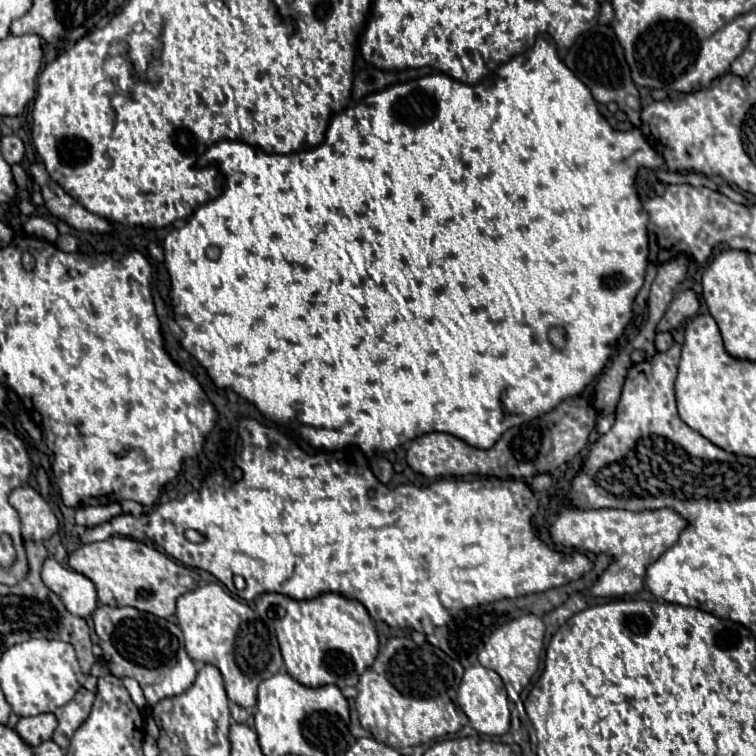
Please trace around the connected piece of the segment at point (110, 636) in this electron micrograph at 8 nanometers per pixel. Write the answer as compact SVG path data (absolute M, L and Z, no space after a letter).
M101 605L93 613L93 623L99 637L99 647L103 649L103 663L107 665L109 673L119 679L137 679L149 705L155 705L165 697L181 695L193 685L197 677L197 667L185 653L183 633L175 623L137 611L133 607L107 605Z

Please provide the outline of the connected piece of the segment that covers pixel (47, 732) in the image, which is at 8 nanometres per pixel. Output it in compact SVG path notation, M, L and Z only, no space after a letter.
M51 713L45 715L35 715L35 717L21 717L17 723L17 733L19 737L31 745L37 747L43 741L49 741L53 737L53 731L57 727L57 719Z

